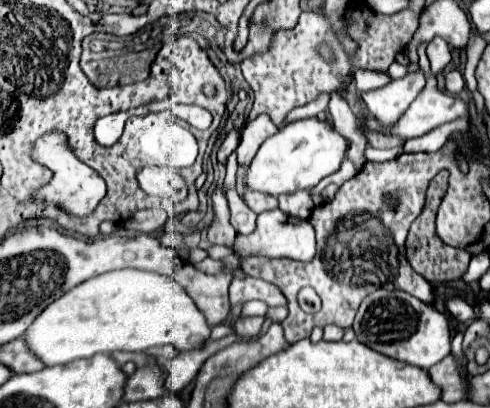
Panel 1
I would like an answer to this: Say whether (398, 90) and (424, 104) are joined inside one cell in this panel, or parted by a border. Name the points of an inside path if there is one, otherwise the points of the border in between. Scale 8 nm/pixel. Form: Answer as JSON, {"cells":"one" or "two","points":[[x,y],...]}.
{"cells":"two","points":[[398,122],[401,120],[401,115],[405,114],[410,104],[416,100],[418,94],[424,89],[426,78]]}

